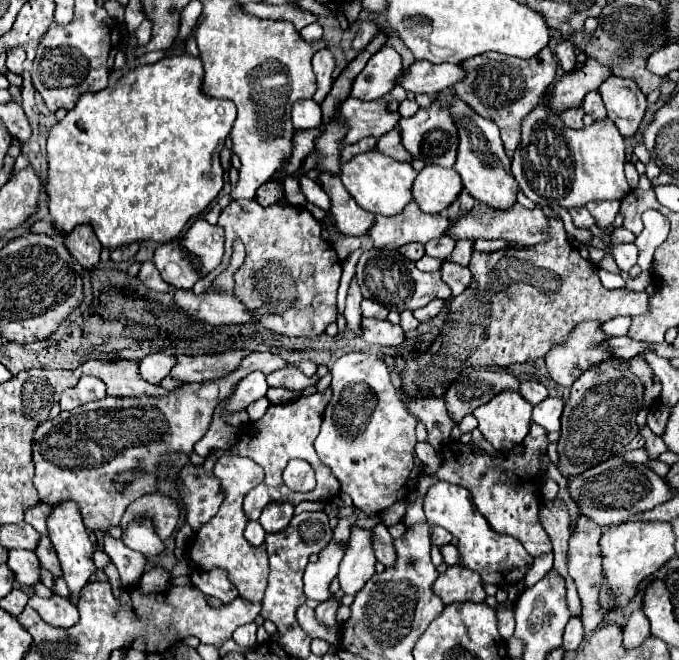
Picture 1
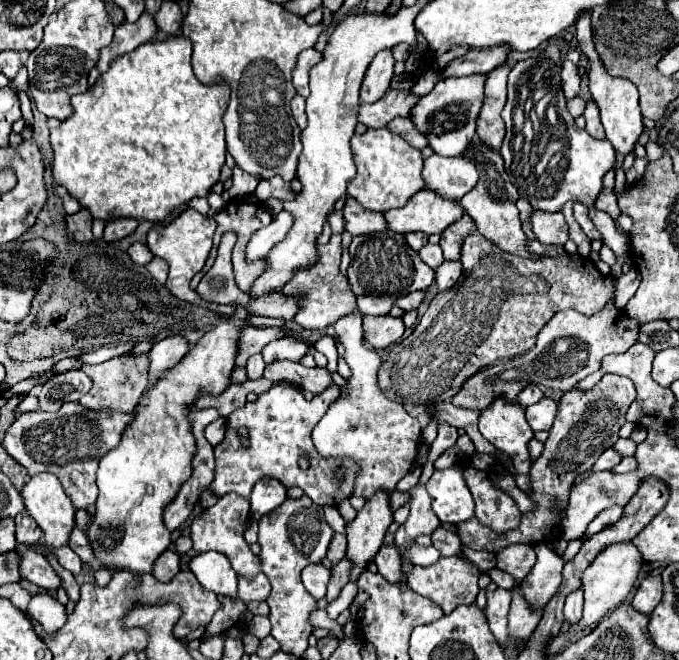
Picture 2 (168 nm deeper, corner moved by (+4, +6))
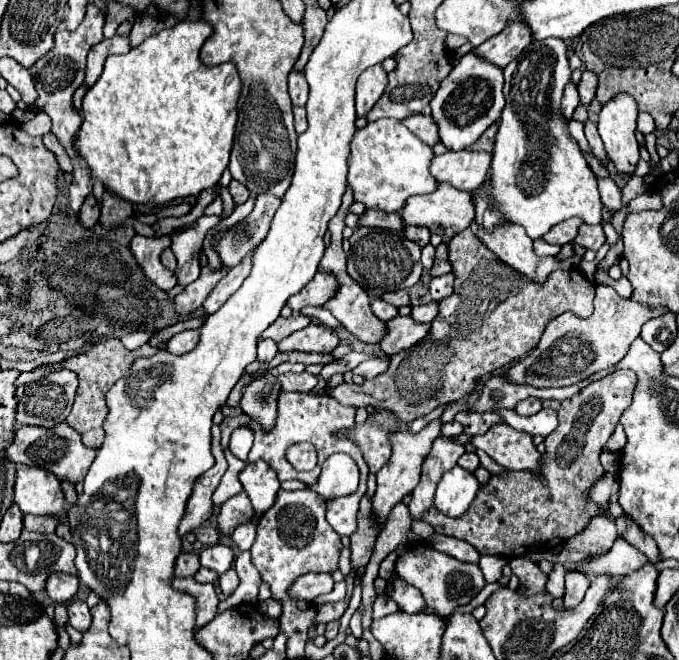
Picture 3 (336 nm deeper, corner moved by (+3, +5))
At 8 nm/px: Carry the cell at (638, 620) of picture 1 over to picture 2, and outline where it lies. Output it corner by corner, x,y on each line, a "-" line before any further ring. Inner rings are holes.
647,576
641,586
637,588
633,600
631,600
631,606
641,612
641,614
651,614
653,608
659,604
661,600
661,594
663,594
663,588
661,588
661,578
651,578

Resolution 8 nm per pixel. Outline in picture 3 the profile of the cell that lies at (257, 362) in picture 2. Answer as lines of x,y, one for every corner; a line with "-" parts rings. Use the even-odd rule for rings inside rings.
262,339
258,343
258,361
260,363
270,363
276,353
278,353
278,345
274,339

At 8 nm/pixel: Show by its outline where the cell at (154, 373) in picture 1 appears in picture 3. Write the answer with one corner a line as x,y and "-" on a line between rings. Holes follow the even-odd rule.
190,329
190,331
182,331
178,335
174,335
170,341
168,341
168,347
166,351
174,353
174,355
184,355
188,351
192,351
196,347
200,339
200,331
198,329

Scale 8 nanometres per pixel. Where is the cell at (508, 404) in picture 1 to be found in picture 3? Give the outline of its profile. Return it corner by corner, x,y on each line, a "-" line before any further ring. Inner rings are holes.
506,423
494,425
488,433
472,437
476,449
486,451
504,471
530,471
540,477
542,455
536,451
532,437

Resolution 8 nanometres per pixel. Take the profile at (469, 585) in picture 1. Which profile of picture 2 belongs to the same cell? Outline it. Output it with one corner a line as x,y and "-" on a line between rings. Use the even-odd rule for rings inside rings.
443,556
443,558
439,558
439,562
431,564
431,566
425,566
425,568
415,566
407,574
409,588
415,590
421,596
433,600
435,604
439,604
445,614
453,612
461,604
473,604
475,602
477,592
479,592
477,580
479,580
479,568
465,558
459,558
459,556
449,556
449,558

